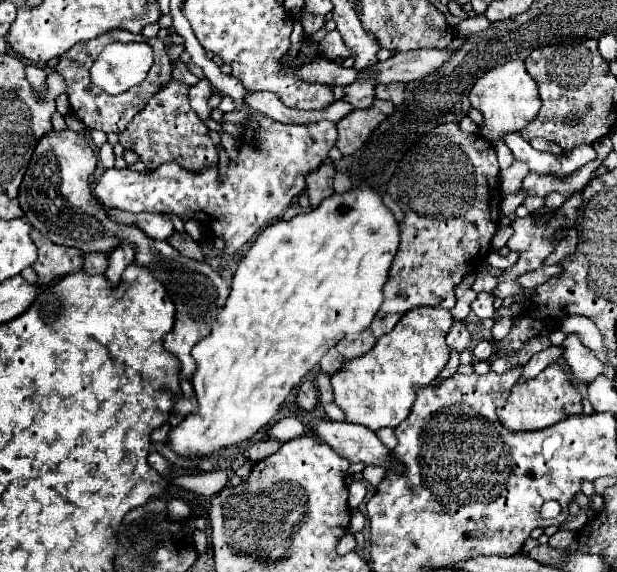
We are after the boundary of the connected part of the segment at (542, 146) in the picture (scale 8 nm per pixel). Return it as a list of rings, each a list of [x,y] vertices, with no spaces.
[[[534,138],[534,140],[530,140],[530,146],[532,146],[532,148],[536,148],[538,152],[562,154],[562,148],[560,148],[558,144],[554,144],[554,142],[550,142],[550,140],[546,140],[546,138]]]

